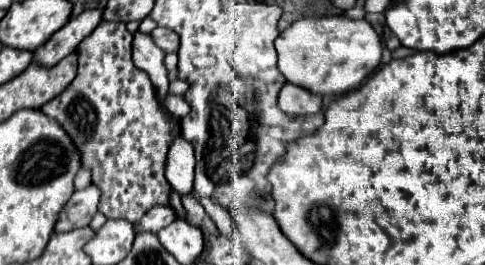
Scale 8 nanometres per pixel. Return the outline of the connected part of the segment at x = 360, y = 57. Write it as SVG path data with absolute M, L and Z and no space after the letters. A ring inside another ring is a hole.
M305 17L291 23L277 39L277 67L289 83L317 95L339 95L357 89L363 79L381 63L381 37L365 21L335 17Z

